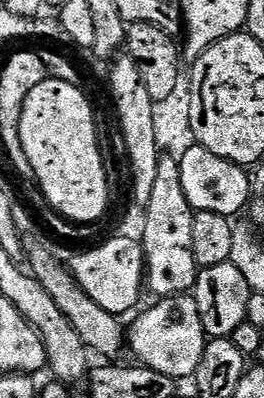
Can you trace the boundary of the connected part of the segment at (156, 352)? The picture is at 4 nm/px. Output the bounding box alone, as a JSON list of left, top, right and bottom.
[127,295,207,379]

